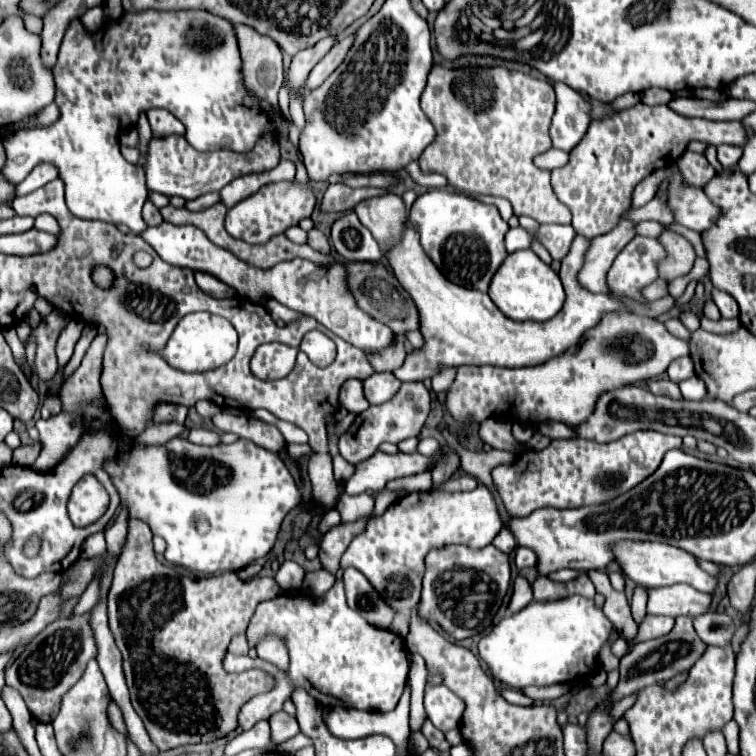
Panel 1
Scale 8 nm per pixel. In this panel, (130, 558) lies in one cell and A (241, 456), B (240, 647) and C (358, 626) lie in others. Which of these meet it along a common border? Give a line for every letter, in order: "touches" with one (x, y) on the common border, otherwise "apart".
A: touches (209, 574)
B: touches (232, 637)
C: touches (251, 698)

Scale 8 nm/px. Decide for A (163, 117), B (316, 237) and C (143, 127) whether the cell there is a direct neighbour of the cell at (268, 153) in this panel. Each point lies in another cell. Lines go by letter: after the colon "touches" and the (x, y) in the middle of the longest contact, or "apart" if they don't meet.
A: touches (168, 135)
B: apart
C: touches (145, 149)

